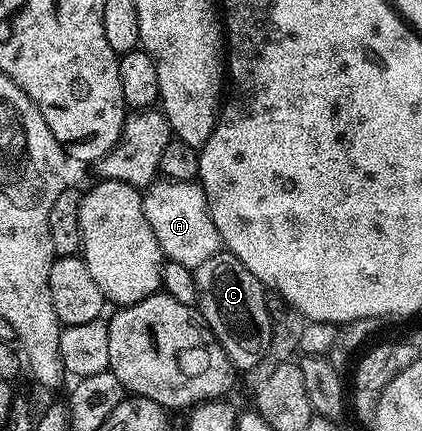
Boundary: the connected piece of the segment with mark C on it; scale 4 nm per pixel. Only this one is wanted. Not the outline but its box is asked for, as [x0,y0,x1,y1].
[193,251,271,370]

